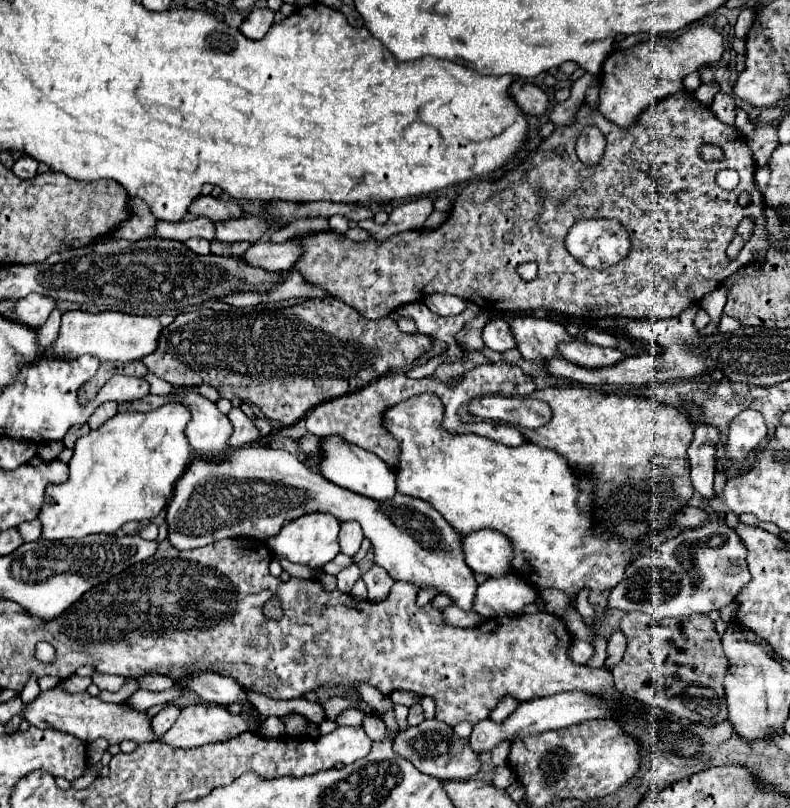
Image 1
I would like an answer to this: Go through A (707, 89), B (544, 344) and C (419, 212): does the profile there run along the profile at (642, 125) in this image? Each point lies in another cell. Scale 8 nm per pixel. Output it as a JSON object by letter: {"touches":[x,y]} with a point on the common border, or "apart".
{"A":{"touches":[699,101]},"B":{"touches":[518,313]},"C":{"touches":[394,234]}}

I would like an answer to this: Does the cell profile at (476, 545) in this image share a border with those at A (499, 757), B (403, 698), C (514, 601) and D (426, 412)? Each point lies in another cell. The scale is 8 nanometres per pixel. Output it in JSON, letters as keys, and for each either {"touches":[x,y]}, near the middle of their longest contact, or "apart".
{"A":"apart","B":"apart","C":{"touches":[500,576]},"D":{"touches":[501,534]}}

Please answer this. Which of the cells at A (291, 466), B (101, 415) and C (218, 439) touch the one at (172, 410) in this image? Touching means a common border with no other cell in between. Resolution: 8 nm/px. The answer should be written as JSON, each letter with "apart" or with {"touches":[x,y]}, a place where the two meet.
{"A":{"touches":[178,480]},"B":{"touches":[105,421]},"C":{"touches":[185,426]}}

